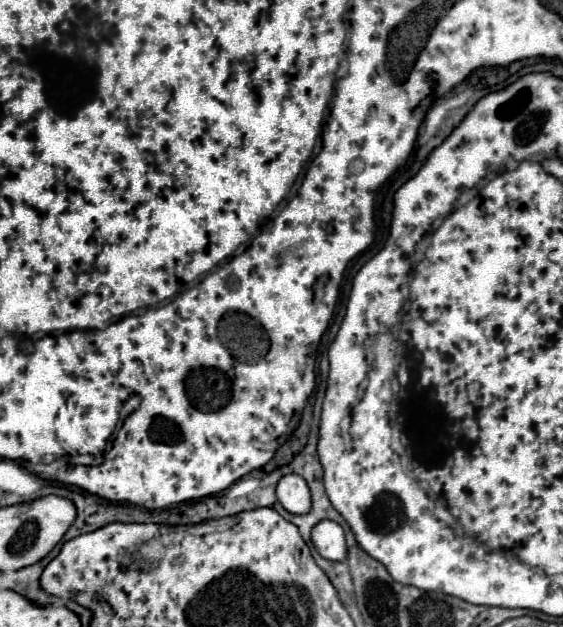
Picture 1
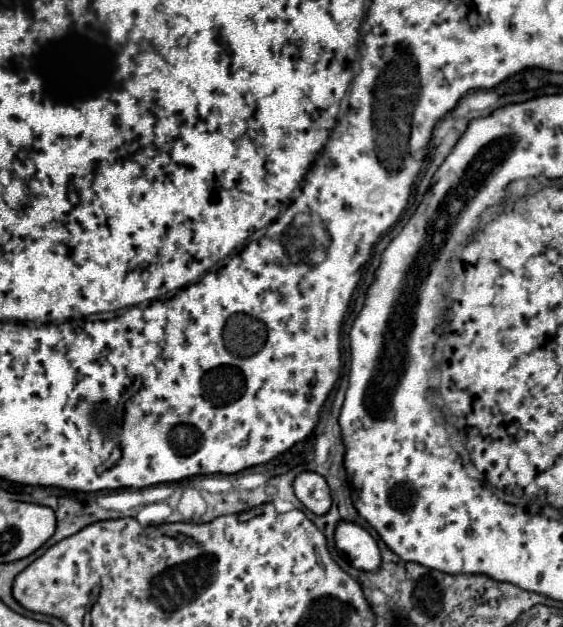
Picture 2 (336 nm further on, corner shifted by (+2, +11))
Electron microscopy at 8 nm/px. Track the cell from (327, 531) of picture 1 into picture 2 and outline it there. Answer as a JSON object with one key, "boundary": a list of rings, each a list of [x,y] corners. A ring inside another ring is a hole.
{"boundary":[[[341,520],[337,524],[337,528],[335,528],[335,548],[339,552],[343,552],[347,556],[347,560],[359,570],[373,572],[381,564],[377,542],[373,540],[373,536],[365,528],[361,528],[353,522]]]}

